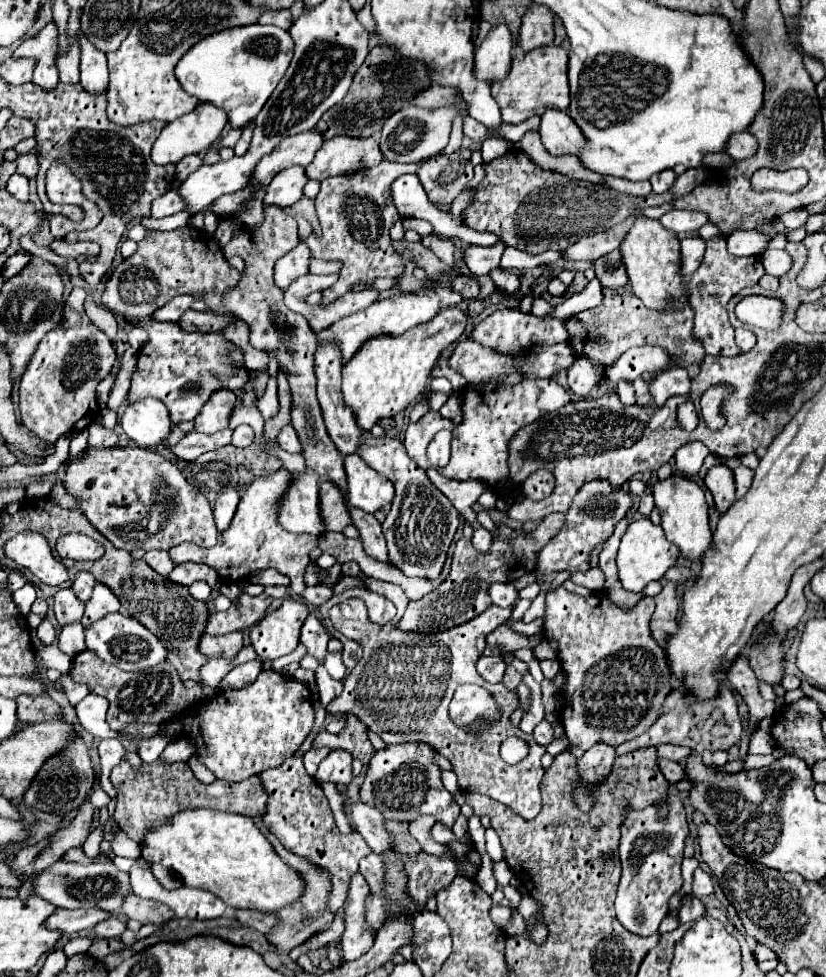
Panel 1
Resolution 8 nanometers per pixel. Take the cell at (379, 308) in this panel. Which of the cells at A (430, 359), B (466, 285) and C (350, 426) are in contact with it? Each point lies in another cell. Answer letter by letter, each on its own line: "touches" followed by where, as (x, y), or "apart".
A: touches (398, 334)
B: touches (456, 289)
C: touches (338, 347)

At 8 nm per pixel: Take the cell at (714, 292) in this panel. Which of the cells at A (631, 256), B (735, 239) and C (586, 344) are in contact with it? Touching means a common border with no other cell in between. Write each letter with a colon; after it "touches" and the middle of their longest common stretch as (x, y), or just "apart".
A: touches (684, 289)
B: touches (738, 255)
C: touches (693, 326)

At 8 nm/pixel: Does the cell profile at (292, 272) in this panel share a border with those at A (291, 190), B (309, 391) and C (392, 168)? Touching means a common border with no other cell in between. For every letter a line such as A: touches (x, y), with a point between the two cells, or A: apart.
A: apart
B: touches (274, 265)
C: touches (308, 248)

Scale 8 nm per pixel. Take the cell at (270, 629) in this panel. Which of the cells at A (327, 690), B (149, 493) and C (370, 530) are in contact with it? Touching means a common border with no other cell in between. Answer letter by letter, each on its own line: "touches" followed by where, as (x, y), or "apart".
A: apart
B: apart
C: apart

